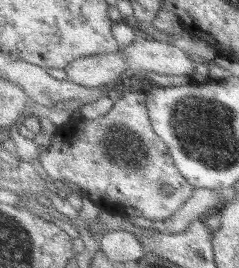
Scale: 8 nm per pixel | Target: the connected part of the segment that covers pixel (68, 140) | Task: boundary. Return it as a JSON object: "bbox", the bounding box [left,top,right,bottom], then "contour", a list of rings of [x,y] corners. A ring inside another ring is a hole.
{"bbox":[41,90,195,221],"contour":[[[138,90],[136,92],[128,92],[121,95],[121,98],[115,102],[112,110],[106,114],[98,117],[97,119],[85,119],[82,117],[74,118],[70,120],[66,125],[62,125],[56,128],[54,132],[54,144],[49,147],[45,152],[41,153],[41,163],[43,168],[47,171],[52,180],[68,180],[76,184],[98,207],[105,209],[111,214],[118,214],[125,216],[129,219],[133,219],[137,216],[148,218],[152,221],[165,221],[168,218],[174,216],[189,200],[195,195],[195,187],[177,168],[177,164],[174,161],[173,155],[170,153],[169,146],[164,142],[164,139],[157,133],[153,127],[153,119],[149,111],[148,95],[144,90]],[[166,184],[175,188],[174,193],[168,195],[164,193],[164,186]]]}

